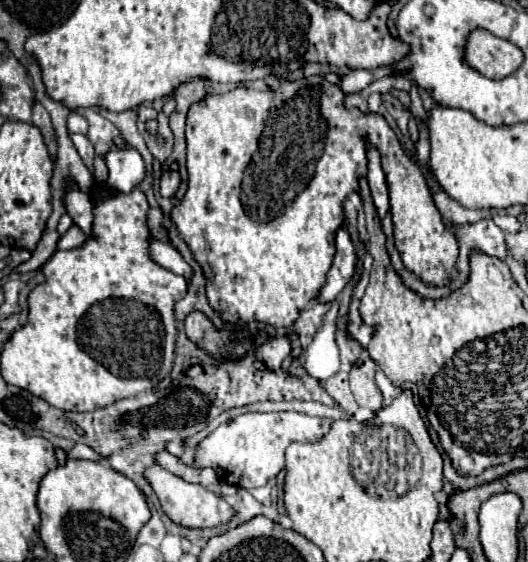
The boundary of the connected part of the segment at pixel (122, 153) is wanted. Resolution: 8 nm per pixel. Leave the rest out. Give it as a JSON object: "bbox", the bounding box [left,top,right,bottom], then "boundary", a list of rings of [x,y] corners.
{"bbox":[106,146,146,194],"boundary":[[[130,146],[108,152],[106,164],[110,170],[108,186],[118,194],[128,194],[128,190],[134,190],[136,186],[140,186],[140,182],[146,176],[146,164],[142,156],[138,154],[138,150]]]}

